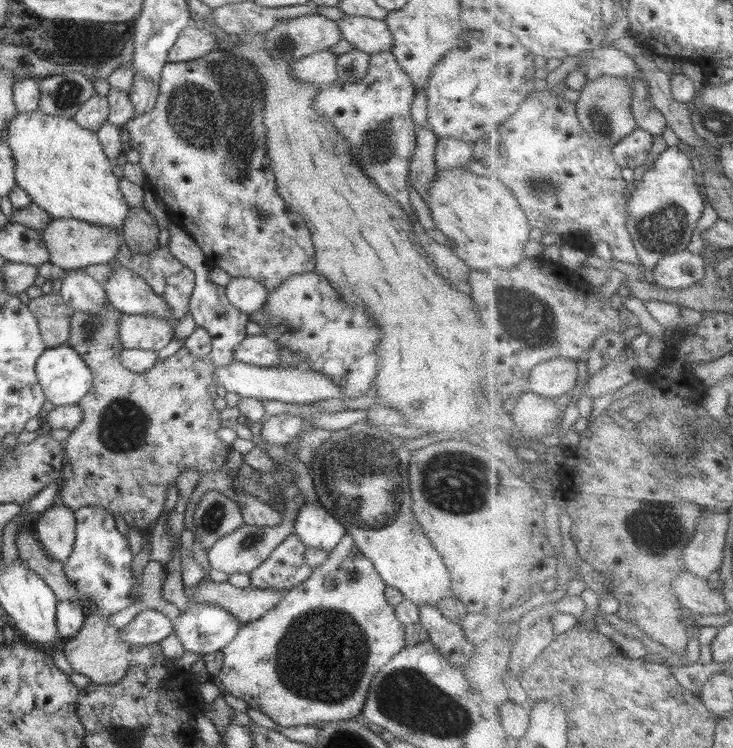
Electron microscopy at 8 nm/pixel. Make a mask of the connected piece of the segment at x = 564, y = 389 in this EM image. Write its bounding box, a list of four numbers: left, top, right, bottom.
[530,356,578,399]

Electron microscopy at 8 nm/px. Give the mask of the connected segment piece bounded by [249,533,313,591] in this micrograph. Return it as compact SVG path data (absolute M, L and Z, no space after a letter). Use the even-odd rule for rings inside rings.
M292 533L288 538L284 538L284 542L281 542L271 552L270 557L249 574L251 587L255 587L256 589L284 591L285 589L291 590L302 584L302 582L305 582L312 574L313 568L306 564L306 560L304 560L304 551L306 551L306 546L296 534Z

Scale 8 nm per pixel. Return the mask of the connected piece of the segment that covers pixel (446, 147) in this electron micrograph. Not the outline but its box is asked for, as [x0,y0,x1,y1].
[435,137,474,170]

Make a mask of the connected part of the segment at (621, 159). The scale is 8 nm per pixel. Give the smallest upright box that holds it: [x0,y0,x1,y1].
[613,128,654,168]

